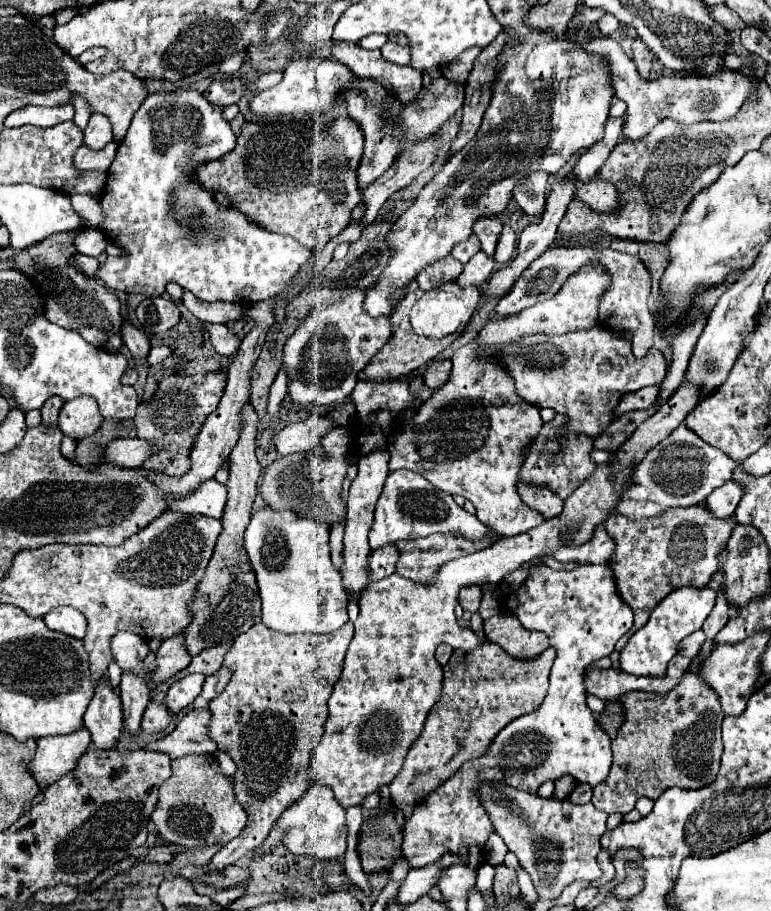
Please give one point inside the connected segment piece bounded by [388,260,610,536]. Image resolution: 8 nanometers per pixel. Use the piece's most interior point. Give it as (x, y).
(486, 426)

